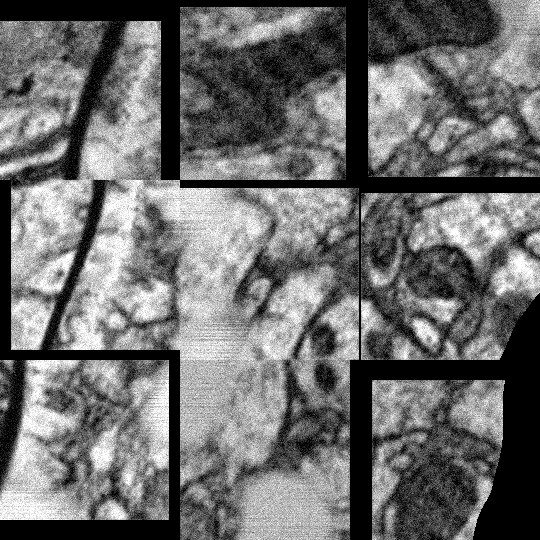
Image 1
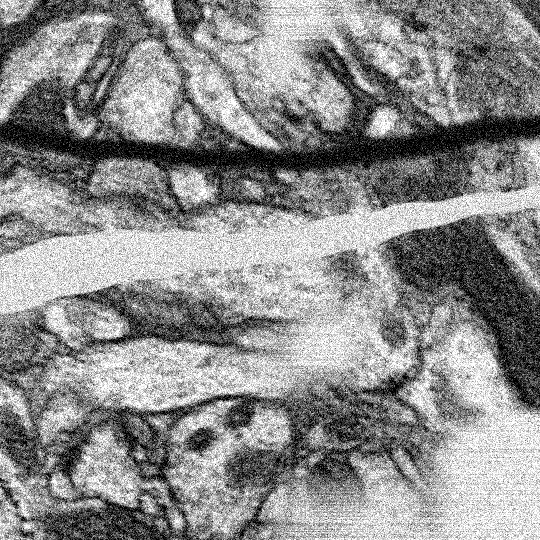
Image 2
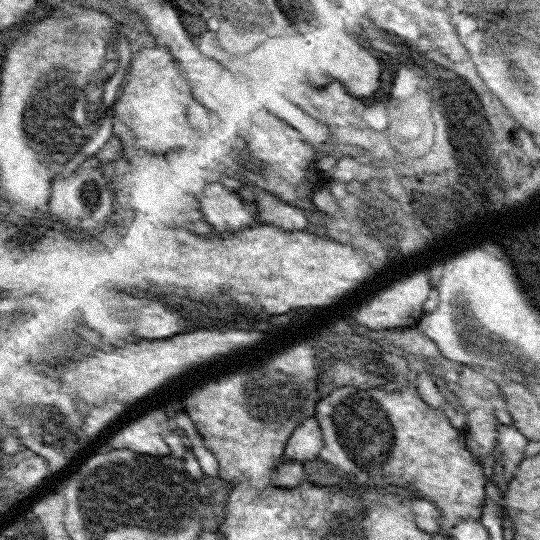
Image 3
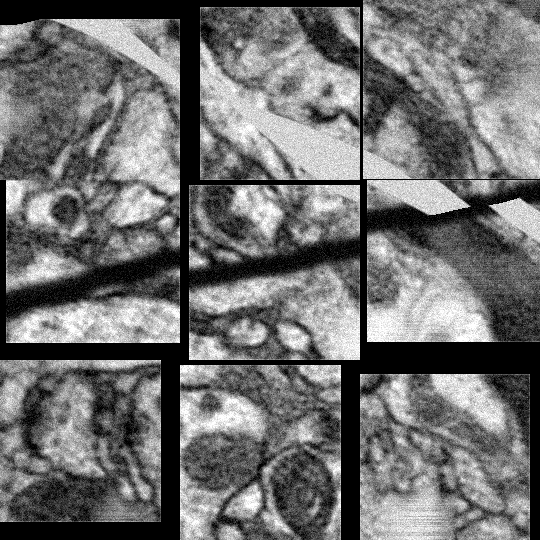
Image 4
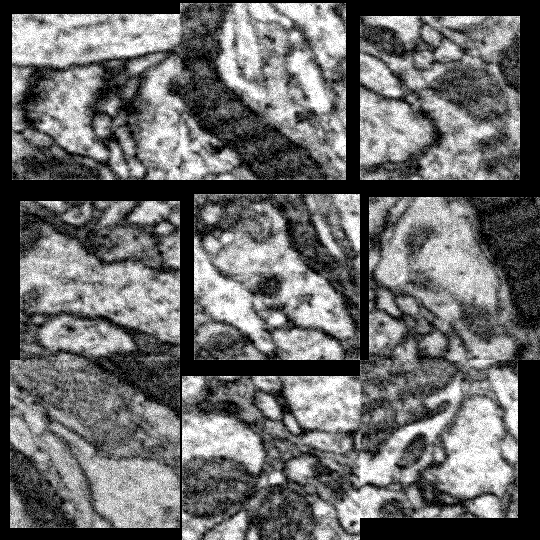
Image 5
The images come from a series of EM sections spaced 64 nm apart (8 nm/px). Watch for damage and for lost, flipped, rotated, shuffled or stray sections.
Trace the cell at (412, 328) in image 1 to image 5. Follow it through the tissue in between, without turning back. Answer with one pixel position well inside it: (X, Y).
(231, 532)

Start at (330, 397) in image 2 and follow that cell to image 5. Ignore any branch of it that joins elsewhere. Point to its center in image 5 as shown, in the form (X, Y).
(268, 404)

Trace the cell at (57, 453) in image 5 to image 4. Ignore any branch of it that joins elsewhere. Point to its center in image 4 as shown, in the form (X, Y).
(436, 73)

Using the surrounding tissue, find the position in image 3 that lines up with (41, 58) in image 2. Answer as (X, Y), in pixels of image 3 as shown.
(44, 56)

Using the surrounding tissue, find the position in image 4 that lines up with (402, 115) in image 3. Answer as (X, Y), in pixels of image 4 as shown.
(390, 143)

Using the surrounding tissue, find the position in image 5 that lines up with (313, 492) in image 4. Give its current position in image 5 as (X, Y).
(296, 529)

